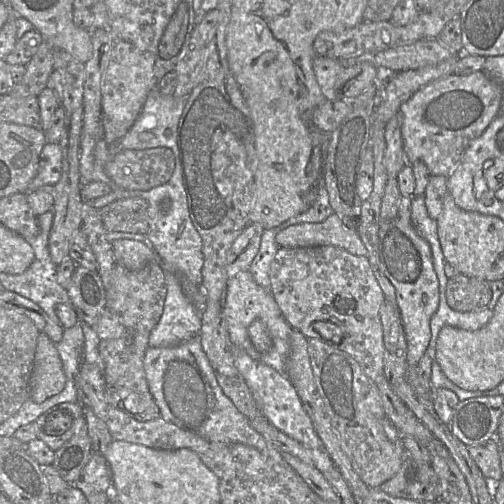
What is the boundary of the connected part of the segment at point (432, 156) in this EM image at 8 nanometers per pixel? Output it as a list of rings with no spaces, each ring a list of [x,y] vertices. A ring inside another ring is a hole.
[[[483,72],[452,75],[426,84],[399,108],[407,164],[423,162],[430,175],[448,177],[468,145],[501,114],[502,89]]]

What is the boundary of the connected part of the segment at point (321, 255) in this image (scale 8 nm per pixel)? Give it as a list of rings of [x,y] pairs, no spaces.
[[[316,246],[316,247],[296,247],[296,248],[281,248],[277,251],[274,259],[270,264],[269,277],[271,282],[270,292],[277,305],[279,306],[284,318],[289,323],[291,328],[300,331],[305,337],[318,338],[325,342],[331,342],[339,349],[349,354],[361,366],[365,374],[375,382],[379,375],[384,374],[384,343],[383,329],[380,320],[380,307],[385,301],[383,292],[371,270],[368,258],[366,256],[355,256],[346,250],[334,246]]]

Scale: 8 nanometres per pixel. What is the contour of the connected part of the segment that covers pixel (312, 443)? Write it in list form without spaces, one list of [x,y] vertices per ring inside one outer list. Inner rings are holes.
[[[232,344],[235,366],[249,387],[259,413],[273,426],[311,450],[324,449],[312,420],[306,413],[297,391],[286,374],[254,360],[244,350]]]

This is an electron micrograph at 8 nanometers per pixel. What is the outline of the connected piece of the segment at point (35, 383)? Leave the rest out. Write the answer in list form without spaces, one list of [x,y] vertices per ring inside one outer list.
[[[40,332],[30,378],[30,399],[41,403],[59,394],[65,387],[66,376],[58,354],[56,343]]]

